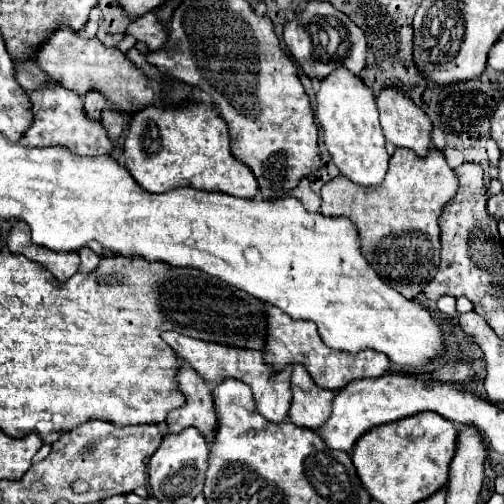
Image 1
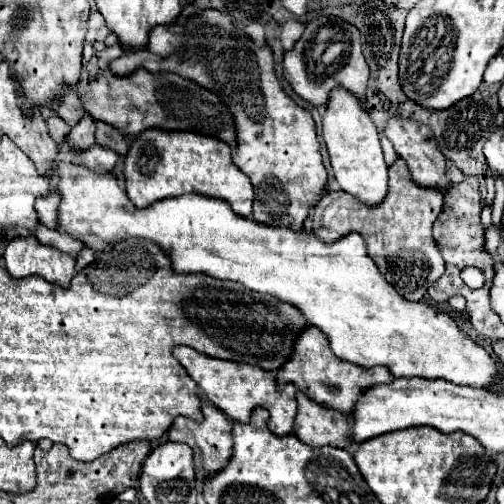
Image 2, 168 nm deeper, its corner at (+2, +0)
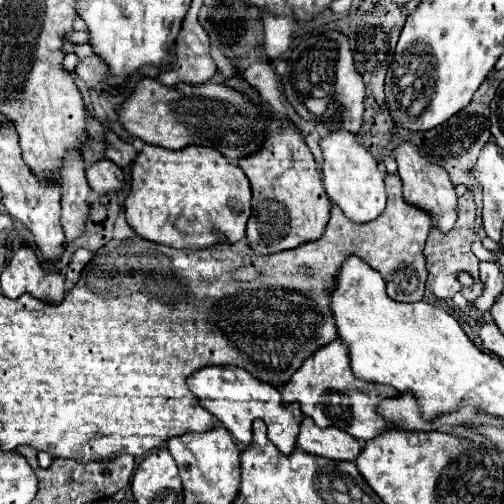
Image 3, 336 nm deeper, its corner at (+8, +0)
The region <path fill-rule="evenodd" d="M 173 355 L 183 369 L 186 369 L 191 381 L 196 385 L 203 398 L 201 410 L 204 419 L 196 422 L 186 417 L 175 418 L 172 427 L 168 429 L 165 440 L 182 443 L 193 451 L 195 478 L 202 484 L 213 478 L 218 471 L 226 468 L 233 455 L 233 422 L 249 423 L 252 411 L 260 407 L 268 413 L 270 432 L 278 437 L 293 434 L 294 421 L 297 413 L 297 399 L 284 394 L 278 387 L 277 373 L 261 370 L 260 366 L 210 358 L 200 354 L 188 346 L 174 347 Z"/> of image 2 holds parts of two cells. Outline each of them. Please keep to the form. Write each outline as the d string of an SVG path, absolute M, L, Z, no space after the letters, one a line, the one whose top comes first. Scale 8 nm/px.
M188 346L174 347L173 355L183 369L186 369L191 381L196 385L203 398L211 405L222 410L231 421L242 424L249 423L252 411L260 407L268 413L270 432L278 437L293 434L294 421L297 413L297 399L284 394L278 387L277 373L261 370L260 366L210 358L200 354Z
M202 398L201 410L203 412L204 419L202 422L196 422L186 417L175 418L172 427L168 429L165 440L182 443L189 446L193 451L193 462L195 478L198 483L202 484L206 480L213 478L218 474L218 471L226 468L226 465L230 462L230 457L233 455L233 436L232 427L233 421L226 414L222 413L222 410L211 405L210 401Z

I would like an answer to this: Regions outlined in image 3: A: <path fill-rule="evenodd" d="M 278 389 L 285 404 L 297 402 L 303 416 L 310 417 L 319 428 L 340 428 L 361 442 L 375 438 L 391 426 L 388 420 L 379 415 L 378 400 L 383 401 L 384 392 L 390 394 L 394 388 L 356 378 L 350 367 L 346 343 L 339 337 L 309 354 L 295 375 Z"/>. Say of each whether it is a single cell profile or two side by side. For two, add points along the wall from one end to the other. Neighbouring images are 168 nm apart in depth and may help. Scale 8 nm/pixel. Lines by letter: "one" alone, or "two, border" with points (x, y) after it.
A: one

